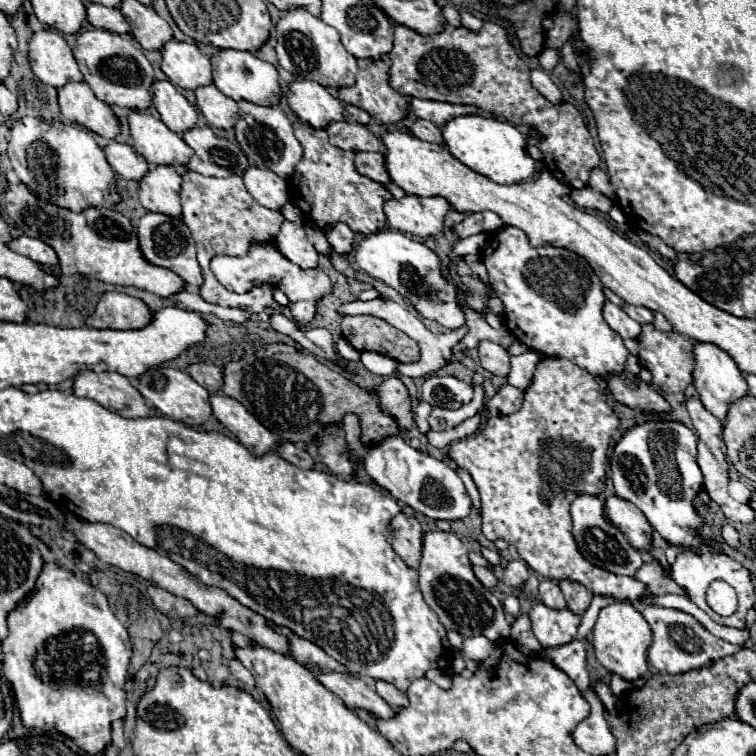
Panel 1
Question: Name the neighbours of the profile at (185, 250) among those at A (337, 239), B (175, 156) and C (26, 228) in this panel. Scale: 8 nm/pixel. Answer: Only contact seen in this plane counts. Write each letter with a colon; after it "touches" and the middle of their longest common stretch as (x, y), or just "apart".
A: apart
B: apart
C: touches (157, 265)

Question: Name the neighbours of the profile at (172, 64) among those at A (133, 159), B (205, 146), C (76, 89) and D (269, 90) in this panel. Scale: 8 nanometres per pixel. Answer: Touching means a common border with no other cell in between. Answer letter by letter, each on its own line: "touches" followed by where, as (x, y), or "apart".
A: apart
B: apart
C: apart
D: touches (211, 70)

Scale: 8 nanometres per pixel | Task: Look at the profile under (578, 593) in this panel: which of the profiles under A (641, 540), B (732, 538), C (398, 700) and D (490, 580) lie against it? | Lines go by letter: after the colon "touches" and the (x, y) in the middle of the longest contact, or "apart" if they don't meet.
A: apart
B: apart
C: apart
D: apart

